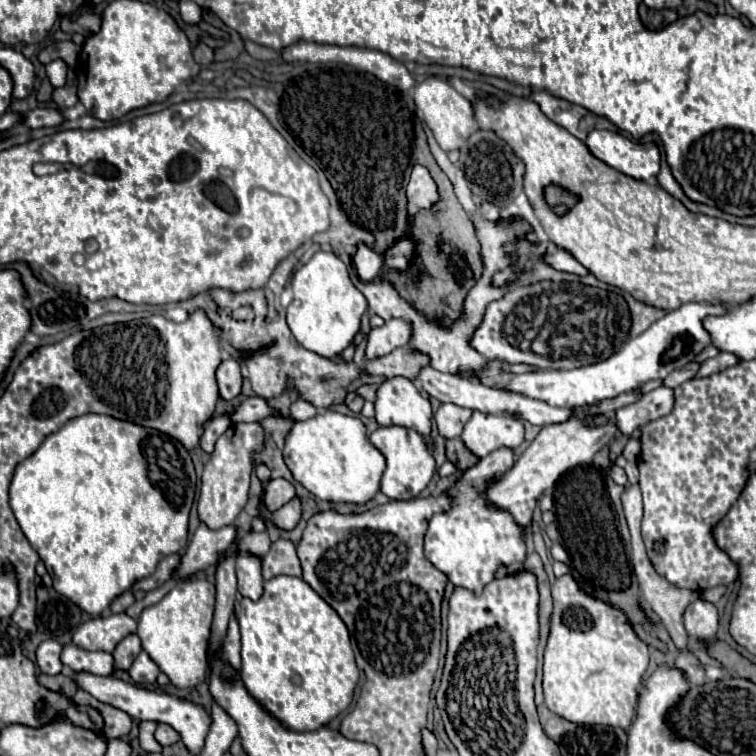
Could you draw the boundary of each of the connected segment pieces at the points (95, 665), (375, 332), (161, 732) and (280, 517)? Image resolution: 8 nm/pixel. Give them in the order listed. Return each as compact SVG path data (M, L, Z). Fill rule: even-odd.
M74 643L62 647L62 663L72 671L86 671L92 675L112 675L114 659L104 651L86 651Z
M390 319L382 327L376 327L368 335L368 347L366 347L366 359L378 359L394 351L396 347L402 347L410 341L412 327L406 319Z
M160 723L158 727L156 727L156 741L160 743L160 745L172 745L172 743L176 743L176 741L180 741L180 735L176 735L176 731L172 731L172 727L168 727L168 725L164 725L164 723Z
M294 497L290 503L286 503L280 511L276 511L276 513L270 513L264 505L260 505L260 517L266 521L266 519L270 519L270 521L274 521L278 527L282 527L282 529L294 529L296 527L296 523L298 523L298 519L300 519L300 513L302 513L302 509L300 509L300 501L298 501L298 497Z

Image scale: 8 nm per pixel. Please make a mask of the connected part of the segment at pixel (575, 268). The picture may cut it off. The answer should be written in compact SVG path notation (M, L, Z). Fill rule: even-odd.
M558 249L556 253L548 255L546 261L558 271L566 271L566 273L574 273L574 275L588 275L588 271L572 255L568 255L568 251L564 251L564 249Z

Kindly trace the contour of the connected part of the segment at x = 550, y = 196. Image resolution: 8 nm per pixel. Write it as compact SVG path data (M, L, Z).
M552 185L552 187L546 187L546 199L548 203L552 205L552 209L562 215L564 211L568 211L568 207L572 207L572 203L576 203L576 197L574 195L568 195L564 189Z

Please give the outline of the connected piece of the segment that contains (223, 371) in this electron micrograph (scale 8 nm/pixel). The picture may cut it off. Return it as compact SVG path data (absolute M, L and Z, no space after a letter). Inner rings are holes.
M226 359L220 363L216 371L220 397L226 401L232 401L240 389L242 389L242 373L240 373L240 361L238 359Z

